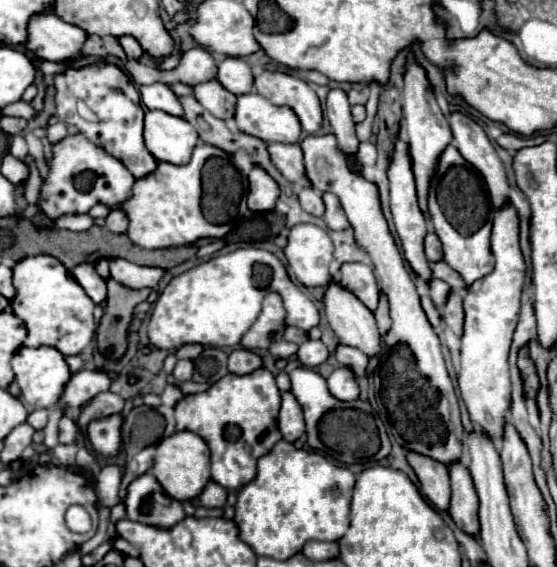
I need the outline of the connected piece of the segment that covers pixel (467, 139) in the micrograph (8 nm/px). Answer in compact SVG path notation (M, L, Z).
M452 113L448 121L452 127L452 145L458 147L460 155L482 173L494 209L510 203L510 187L504 165L482 127L462 113Z

